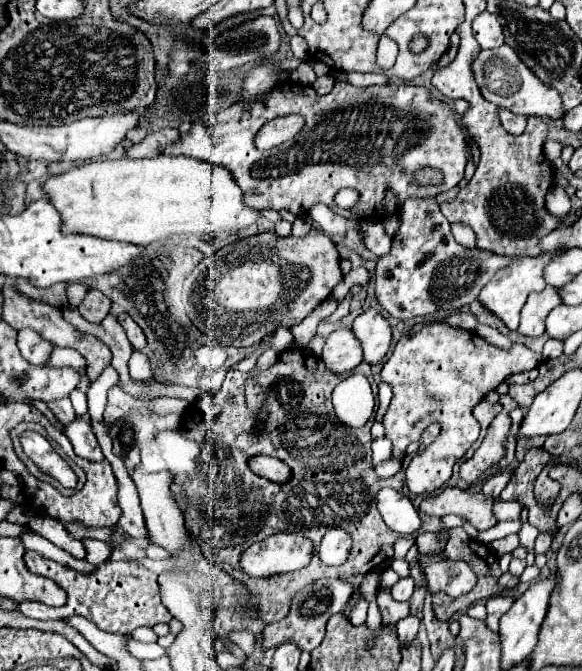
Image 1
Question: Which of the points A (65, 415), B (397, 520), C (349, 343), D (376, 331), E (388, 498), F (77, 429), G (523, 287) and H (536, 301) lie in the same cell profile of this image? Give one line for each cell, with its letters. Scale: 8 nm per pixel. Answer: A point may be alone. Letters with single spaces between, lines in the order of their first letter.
A
B E
C
D
F
G
H

